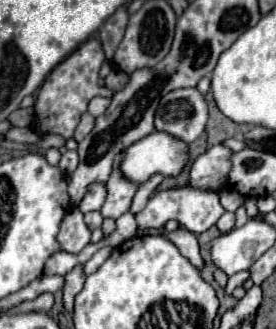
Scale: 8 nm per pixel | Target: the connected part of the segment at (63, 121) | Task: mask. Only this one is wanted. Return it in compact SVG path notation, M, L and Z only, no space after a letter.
M91 37L85 41L75 53L71 53L65 61L61 61L51 75L45 79L39 95L37 95L37 121L35 121L35 131L41 135L47 133L57 133L65 139L69 139L81 119L81 115L87 111L87 103L99 95L99 69L105 61L105 53L101 47L101 41L97 37Z

